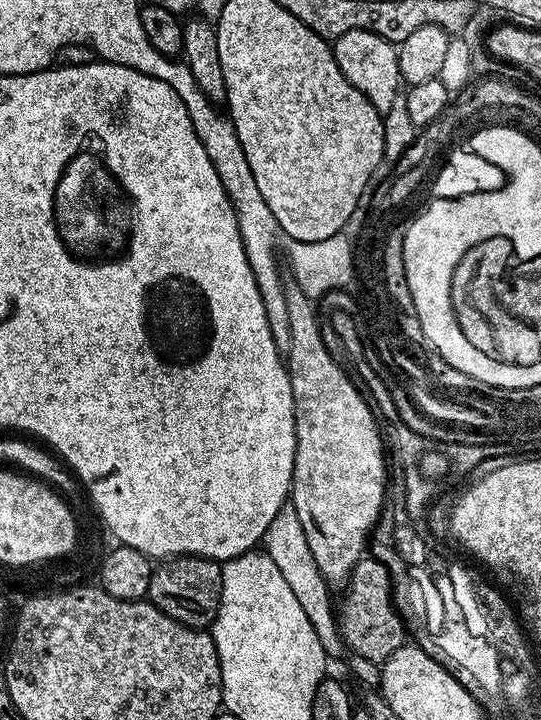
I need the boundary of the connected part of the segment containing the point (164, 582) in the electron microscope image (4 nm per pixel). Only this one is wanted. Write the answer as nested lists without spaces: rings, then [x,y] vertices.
[[[204,556],[165,559],[153,569],[147,599],[168,617],[184,625],[207,627],[216,619],[220,605],[222,568],[223,565],[219,561],[206,559]]]

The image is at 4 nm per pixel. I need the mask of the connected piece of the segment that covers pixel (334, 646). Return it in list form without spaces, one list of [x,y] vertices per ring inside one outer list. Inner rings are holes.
[[[289,502],[275,515],[274,521],[270,522],[262,541],[263,549],[268,556],[277,563],[282,576],[290,585],[290,590],[297,595],[302,610],[306,613],[315,634],[318,635],[322,644],[323,652],[330,660],[336,660],[342,654],[345,655],[346,645],[343,637],[339,634],[338,622],[334,613],[334,606],[330,604],[330,586],[325,583],[318,570],[314,554],[310,553],[310,546],[307,545],[306,534],[303,533],[302,522],[298,519],[297,511]]]

